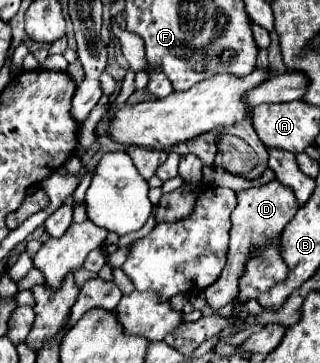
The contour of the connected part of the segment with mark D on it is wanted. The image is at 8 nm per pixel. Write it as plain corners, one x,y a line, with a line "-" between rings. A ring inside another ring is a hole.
271,181
263,187
253,187
247,191
239,191
237,193
237,207
231,215
231,239
229,239
229,257
227,257
227,265
221,273
221,277
207,287
205,297
207,297
207,305
211,309
221,309
227,303
237,301
239,297
239,279
245,273
245,263
253,257
255,249
263,247
269,239
275,239
281,235
283,227
287,225
287,221
293,219
293,215
297,213
297,203
295,203
295,195
291,189
283,187
277,181

